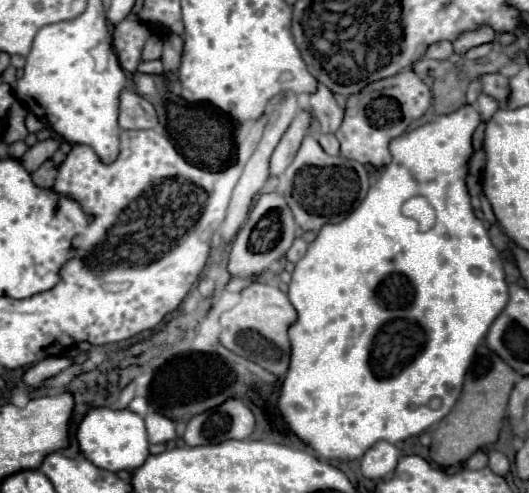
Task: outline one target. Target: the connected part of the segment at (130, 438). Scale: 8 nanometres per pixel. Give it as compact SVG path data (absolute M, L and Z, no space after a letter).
M94 408L84 420L78 424L76 438L82 454L98 468L120 472L120 470L136 470L148 458L148 438L144 428L144 418L130 410L112 410L112 408Z

